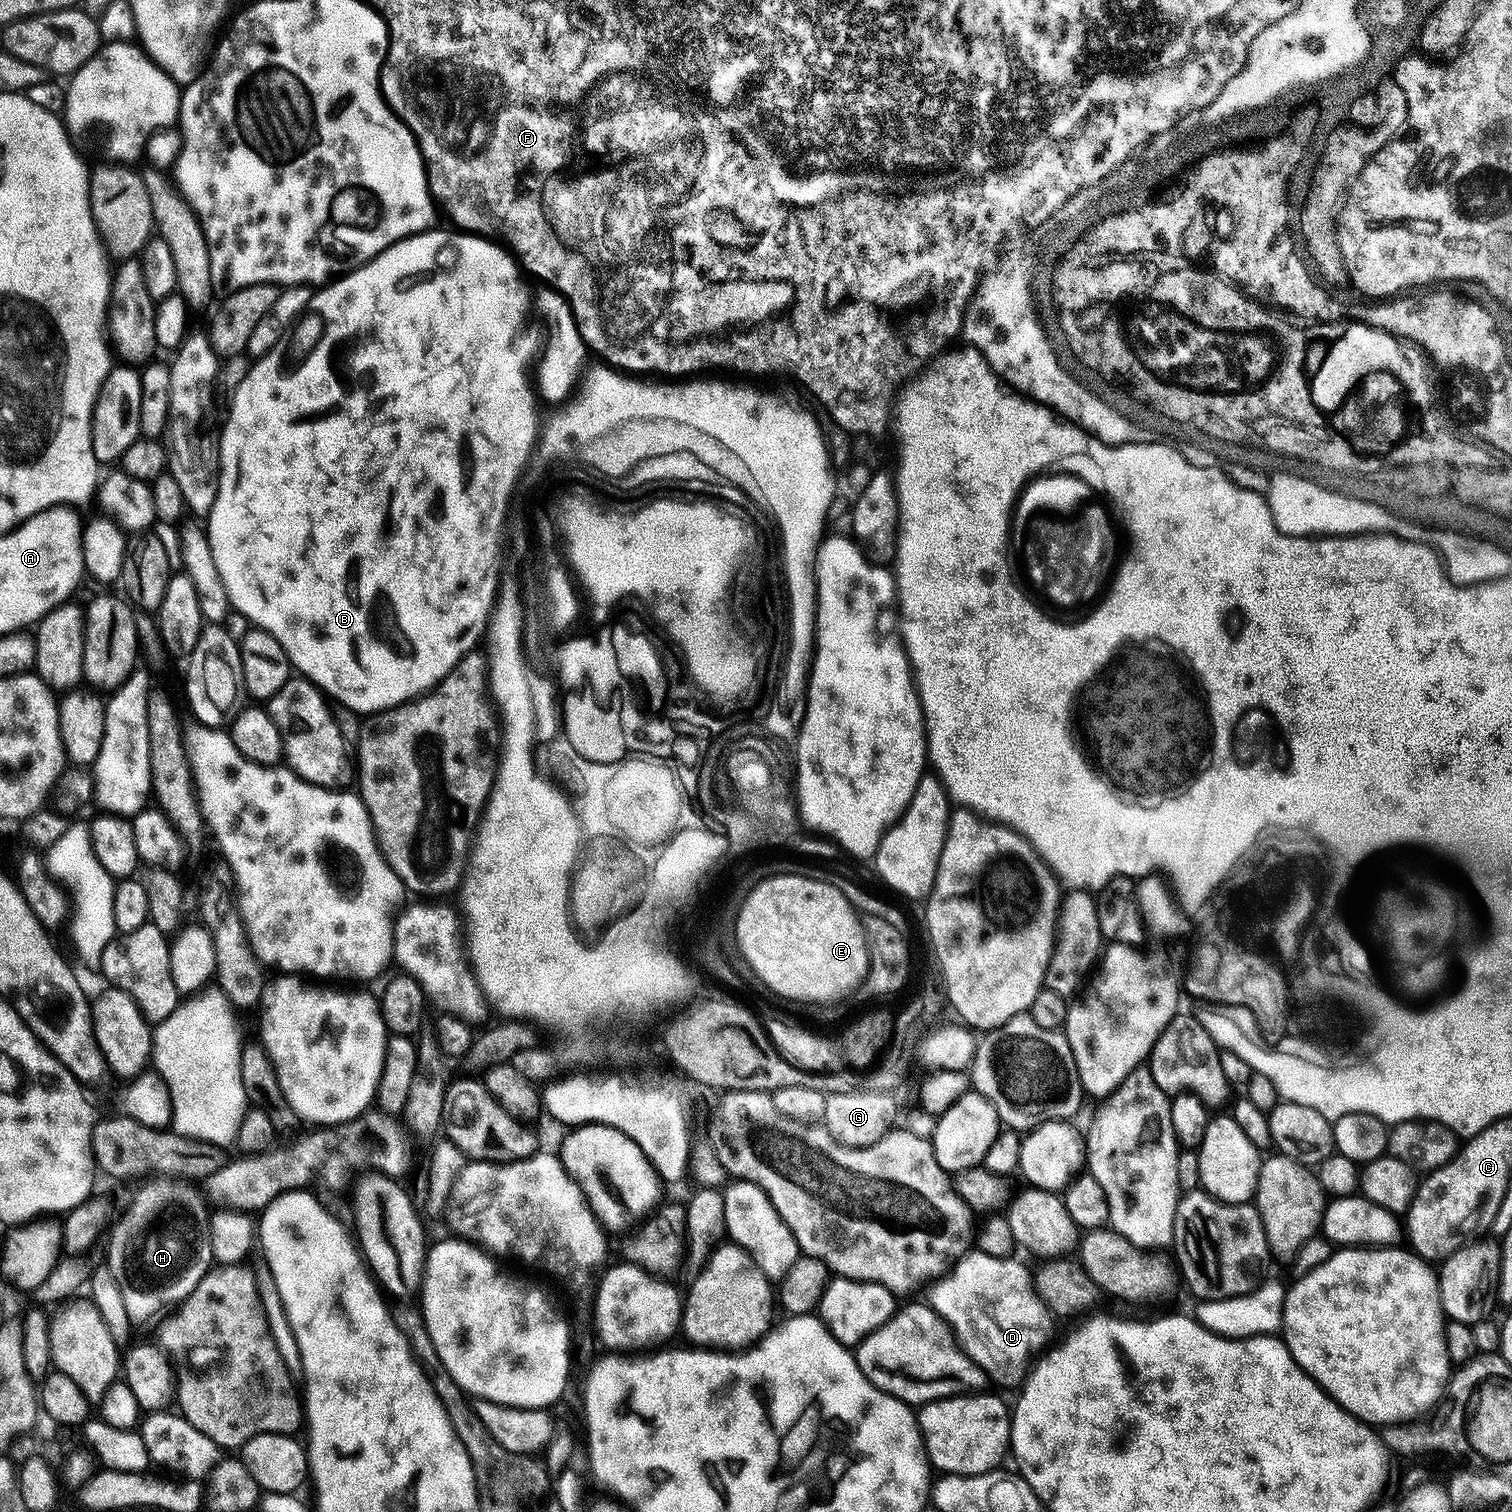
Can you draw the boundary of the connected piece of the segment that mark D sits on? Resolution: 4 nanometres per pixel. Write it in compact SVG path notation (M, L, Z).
M969 1251L931 1288L931 1308L943 1316L961 1348L993 1385L1015 1389L1027 1377L1034 1357L1053 1343L1054 1313L1040 1295L1030 1268L1028 1272L1016 1258L1003 1260Z

